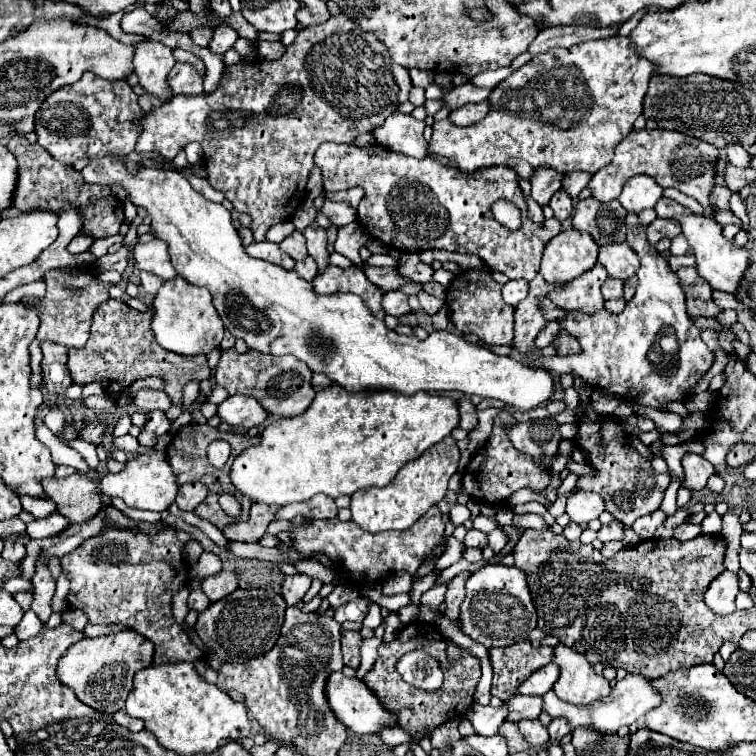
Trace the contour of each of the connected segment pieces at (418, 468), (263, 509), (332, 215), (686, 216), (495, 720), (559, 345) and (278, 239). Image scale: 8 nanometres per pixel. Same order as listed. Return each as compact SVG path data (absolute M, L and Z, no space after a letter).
M444 437L440 443L424 451L418 459L408 461L386 487L356 491L350 503L352 521L370 533L404 531L412 527L432 505L442 501L448 489L448 479L458 469L458 459L460 459L460 451L456 447L456 441L452 437Z
M254 503L250 509L248 521L240 521L234 525L224 527L224 535L232 541L244 541L244 543L258 543L260 537L266 533L268 525L276 521L276 513L280 507L274 505L264 505L264 503Z
M326 201L324 207L322 207L322 213L338 227L344 227L352 221L358 219L356 215L356 209L350 205L350 203L332 203L332 201Z
M662 197L658 203L656 203L656 213L658 217L664 217L664 219L676 219L680 221L682 225L682 231L684 231L684 237L688 239L690 247L694 249L694 257L696 257L696 269L700 273L702 279L706 279L710 283L712 289L718 289L718 291L726 291L726 293L738 293L738 287L740 287L740 281L744 277L744 271L748 269L750 265L750 253L748 249L742 249L736 245L736 241L730 241L722 235L722 225L718 225L718 221L714 219L708 219L704 215L696 215L692 213L688 207L672 201L672 199L666 199Z
M472 703L472 707L468 707L468 711L464 713L466 719L470 719L470 723L474 725L476 733L480 735L494 735L500 731L500 726L508 715L506 707L494 708L490 705L480 705L480 703Z
M562 331L560 337L552 343L558 351L558 355L574 355L574 353L580 353L580 345L578 345L578 339L572 337L568 331Z
M280 223L280 225L274 225L274 227L268 229L266 239L272 239L274 243L282 243L292 231L294 231L294 225L292 223L284 223L284 225Z

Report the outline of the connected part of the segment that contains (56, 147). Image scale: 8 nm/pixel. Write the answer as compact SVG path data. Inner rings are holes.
M84 73L78 83L62 87L60 91L52 93L42 103L40 111L36 111L36 115L34 115L34 133L38 135L38 143L56 161L60 161L64 165L74 165L82 157L88 157L88 159L98 159L104 155L126 157L128 153L134 151L134 145L140 137L142 127L136 121L140 121L142 115L144 115L144 111L138 105L138 95L132 91L132 87L126 81L124 83L108 83L92 73Z

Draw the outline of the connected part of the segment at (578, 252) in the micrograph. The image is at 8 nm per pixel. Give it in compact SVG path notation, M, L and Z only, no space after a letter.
M564 229L544 247L540 275L548 283L570 283L578 275L590 271L598 261L598 245L594 239L576 229Z

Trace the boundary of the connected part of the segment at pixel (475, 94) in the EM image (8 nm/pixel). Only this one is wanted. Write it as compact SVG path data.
M466 83L466 85L460 85L460 87L454 87L448 95L446 95L446 105L452 107L452 109L458 109L466 103L480 103L480 101L486 101L490 97L492 89L484 89L484 87L476 87L472 83Z

